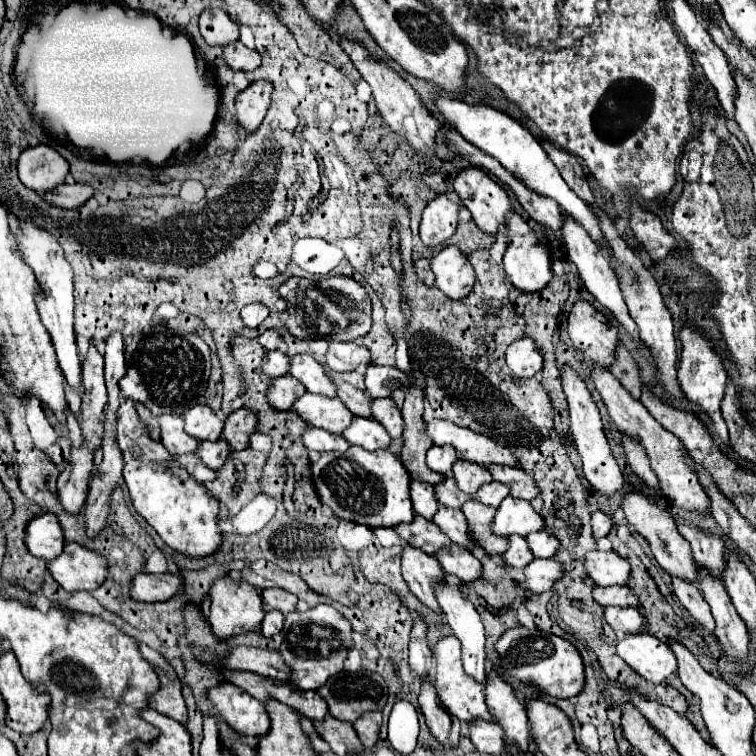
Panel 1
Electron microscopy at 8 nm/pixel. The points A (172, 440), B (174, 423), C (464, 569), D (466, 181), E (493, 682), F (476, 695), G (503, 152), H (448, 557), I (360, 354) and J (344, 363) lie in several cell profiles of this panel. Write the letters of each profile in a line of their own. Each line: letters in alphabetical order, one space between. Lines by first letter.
A B
C H
D
E
F
G
I J

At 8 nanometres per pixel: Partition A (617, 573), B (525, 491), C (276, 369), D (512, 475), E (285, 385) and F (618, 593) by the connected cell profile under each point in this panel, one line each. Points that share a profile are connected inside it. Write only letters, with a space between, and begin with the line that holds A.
A
B D
C
E
F

